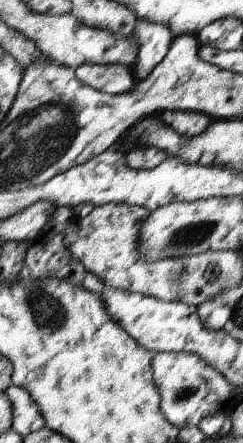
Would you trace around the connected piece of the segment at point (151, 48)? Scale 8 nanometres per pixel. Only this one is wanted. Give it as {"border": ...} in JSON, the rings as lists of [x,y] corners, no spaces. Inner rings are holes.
{"border":[[[136,19],[134,36],[137,38],[138,49],[131,70],[137,82],[144,79],[165,56],[173,36],[166,26],[141,19]]]}

